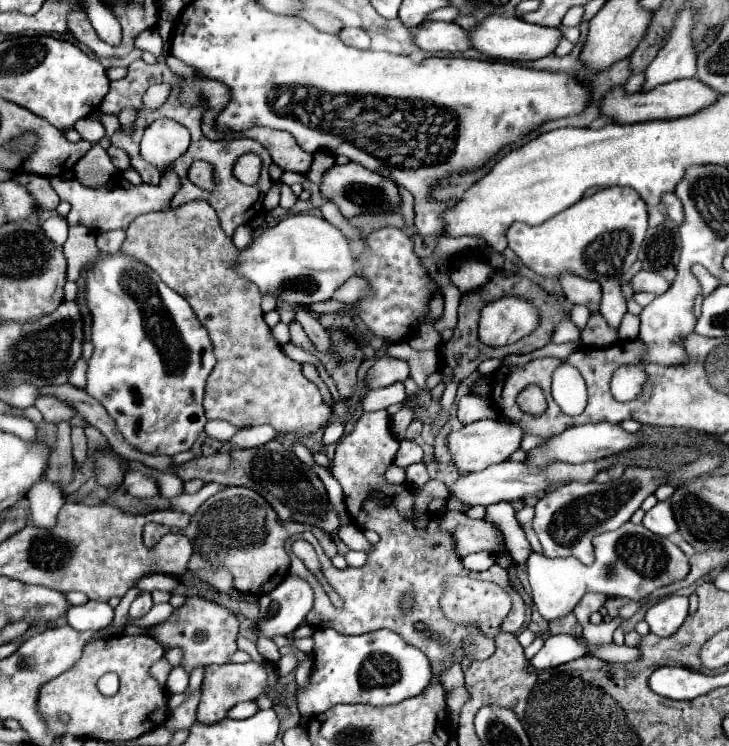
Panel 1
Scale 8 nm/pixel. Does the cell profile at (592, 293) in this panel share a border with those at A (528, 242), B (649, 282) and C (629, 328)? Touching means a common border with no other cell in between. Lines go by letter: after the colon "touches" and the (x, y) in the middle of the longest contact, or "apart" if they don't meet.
A: touches (588, 279)
B: apart
C: apart

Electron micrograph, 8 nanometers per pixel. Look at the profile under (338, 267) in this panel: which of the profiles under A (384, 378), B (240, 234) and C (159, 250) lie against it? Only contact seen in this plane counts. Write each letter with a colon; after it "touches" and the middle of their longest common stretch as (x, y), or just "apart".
A: apart
B: touches (249, 243)
C: touches (246, 276)

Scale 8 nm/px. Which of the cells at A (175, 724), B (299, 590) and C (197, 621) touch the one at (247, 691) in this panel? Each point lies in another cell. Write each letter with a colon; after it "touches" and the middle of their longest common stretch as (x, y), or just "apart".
A: touches (198, 703)
B: apart
C: touches (217, 664)

